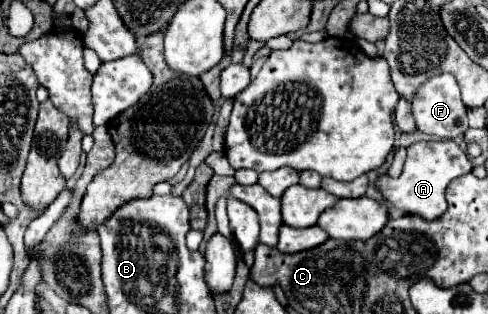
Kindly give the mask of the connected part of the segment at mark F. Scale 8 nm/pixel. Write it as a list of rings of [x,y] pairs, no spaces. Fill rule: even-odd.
[[[440,73],[432,79],[428,79],[418,91],[416,97],[412,99],[412,113],[416,119],[416,127],[422,133],[430,133],[436,137],[458,137],[464,135],[468,129],[468,117],[466,117],[466,107],[460,99],[460,89],[456,79],[450,73]]]

